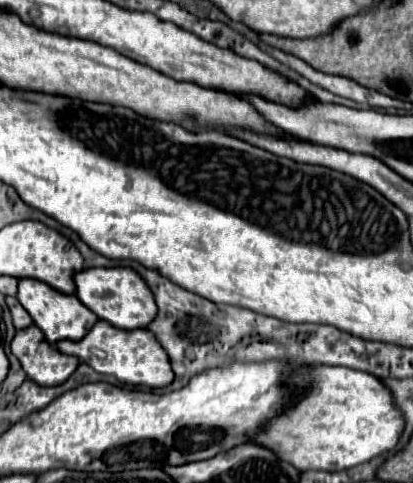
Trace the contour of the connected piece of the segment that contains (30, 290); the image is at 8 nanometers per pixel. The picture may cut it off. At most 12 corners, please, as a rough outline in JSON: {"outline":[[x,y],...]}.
{"outline":[[35,278],[17,300],[55,344],[81,340],[99,320],[77,296]]}

